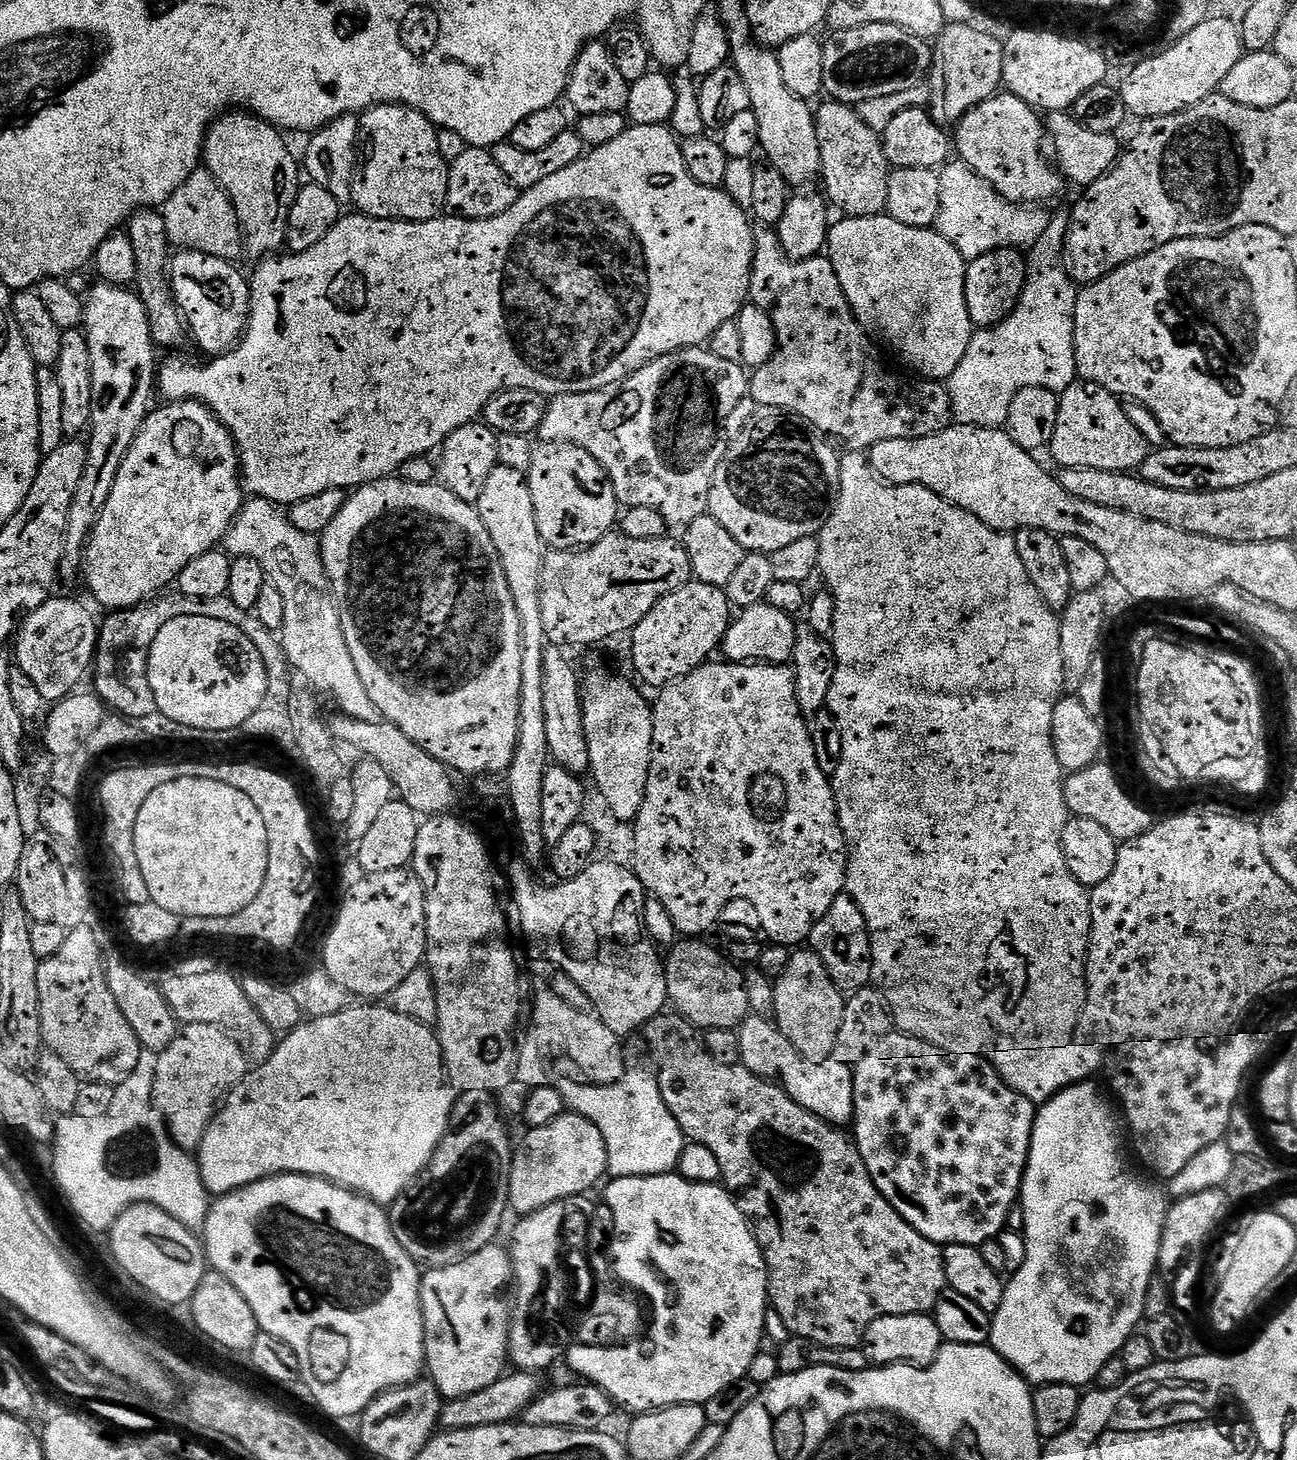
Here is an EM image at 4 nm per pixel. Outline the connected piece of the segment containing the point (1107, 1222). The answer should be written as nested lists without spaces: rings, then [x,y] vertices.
[[[1092,1083],[1071,1084],[1068,1088],[1056,1093],[1051,1100],[1045,1100],[1043,1104],[1039,1105],[1032,1131],[1028,1165],[1024,1171],[1024,1184],[1020,1188],[1018,1197],[1019,1207],[1021,1209],[1024,1207],[1024,1229],[1022,1229],[1025,1244],[1024,1260],[1021,1262],[1020,1268],[1011,1273],[1012,1281],[1009,1279],[1005,1283],[1002,1306],[998,1306],[998,1310],[992,1316],[990,1347],[1032,1386],[1041,1384],[1088,1386],[1084,1384],[1090,1383],[1091,1380],[1095,1381],[1104,1365],[1111,1359],[1119,1357],[1124,1343],[1139,1329],[1136,1327],[1139,1326],[1140,1319],[1142,1319],[1141,1324],[1145,1319],[1147,1290],[1152,1276],[1157,1275],[1160,1262],[1160,1239],[1168,1217],[1169,1197],[1166,1192],[1166,1197],[1164,1197],[1164,1192],[1158,1185],[1143,1180],[1138,1173],[1128,1169],[1128,1164],[1124,1161],[1125,1133],[1122,1131],[1121,1117],[1118,1115],[1117,1109],[1116,1112],[1112,1109],[1111,1102],[1100,1093],[1099,1086]]]

